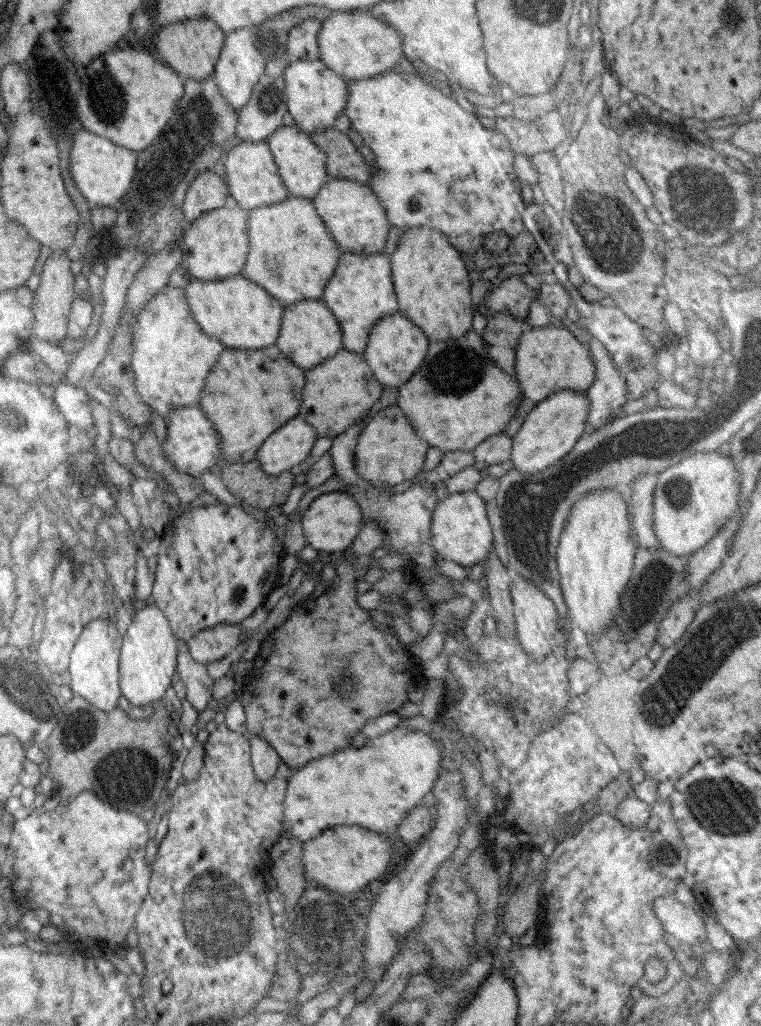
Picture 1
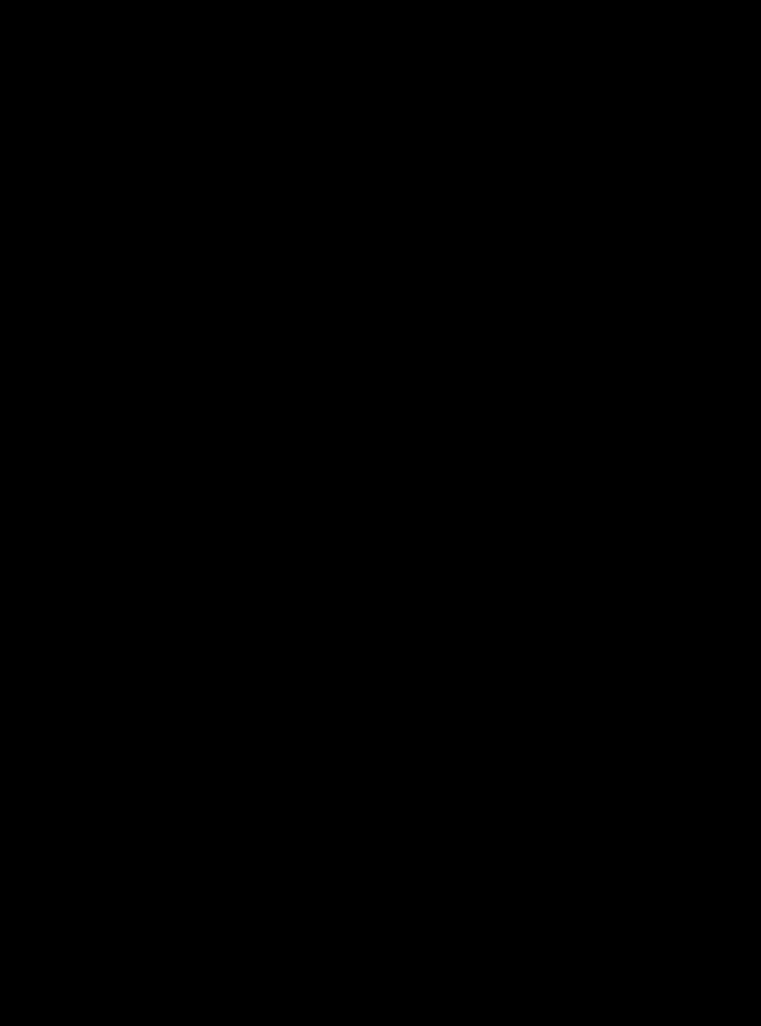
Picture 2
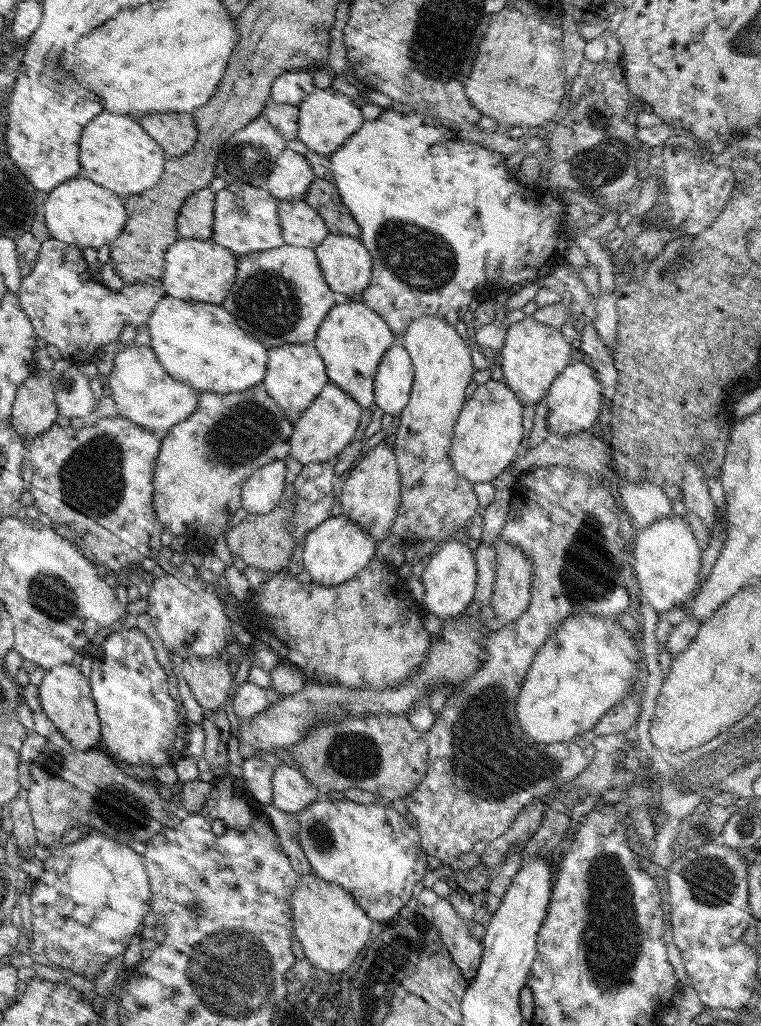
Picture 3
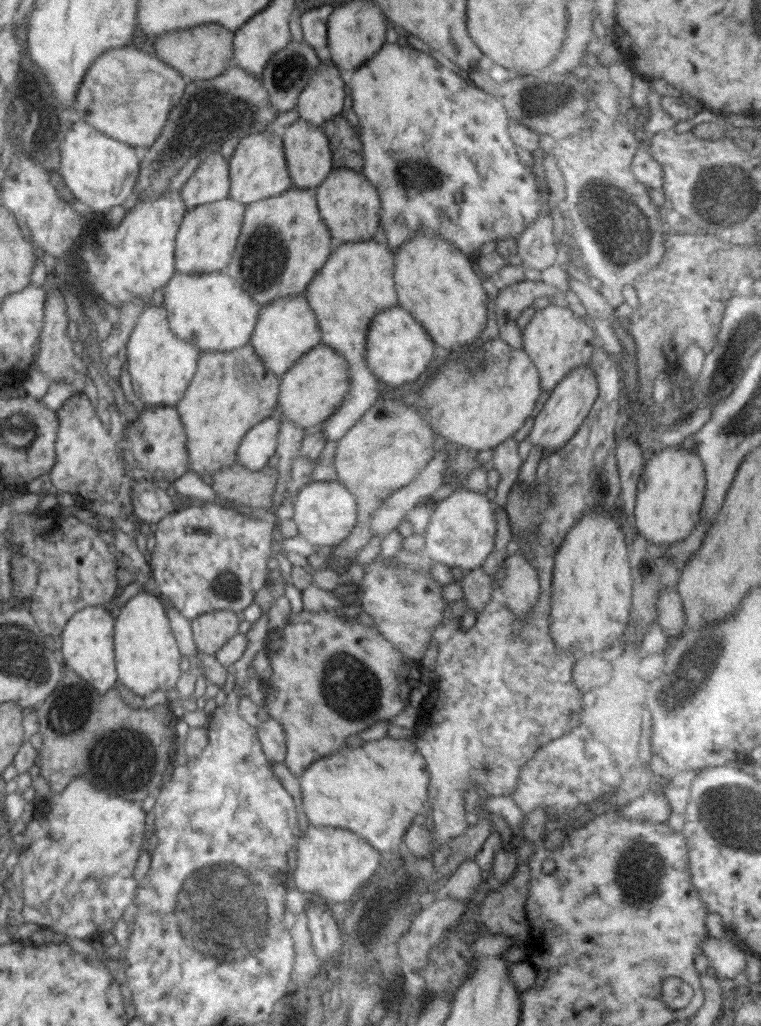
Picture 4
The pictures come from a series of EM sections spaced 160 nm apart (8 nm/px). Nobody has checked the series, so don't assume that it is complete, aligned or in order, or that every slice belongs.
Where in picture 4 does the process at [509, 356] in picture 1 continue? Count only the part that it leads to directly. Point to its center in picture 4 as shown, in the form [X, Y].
[512, 301]

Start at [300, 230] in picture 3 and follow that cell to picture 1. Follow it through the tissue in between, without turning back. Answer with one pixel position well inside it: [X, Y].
[300, 163]

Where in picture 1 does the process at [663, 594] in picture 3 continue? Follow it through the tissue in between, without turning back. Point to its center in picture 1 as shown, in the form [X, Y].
[694, 500]

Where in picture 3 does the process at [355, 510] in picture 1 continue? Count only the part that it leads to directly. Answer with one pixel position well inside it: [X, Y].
[336, 552]

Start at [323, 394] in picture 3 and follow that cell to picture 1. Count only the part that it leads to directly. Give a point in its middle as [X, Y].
[339, 392]

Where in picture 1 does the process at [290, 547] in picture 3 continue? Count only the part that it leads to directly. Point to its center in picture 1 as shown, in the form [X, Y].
[246, 479]

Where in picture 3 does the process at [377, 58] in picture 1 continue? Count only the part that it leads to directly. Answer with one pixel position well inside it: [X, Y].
[328, 117]

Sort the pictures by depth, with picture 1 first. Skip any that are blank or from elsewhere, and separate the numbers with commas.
1, 4, 3

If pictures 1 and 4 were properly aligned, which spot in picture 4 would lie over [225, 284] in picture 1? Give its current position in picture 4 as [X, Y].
[218, 282]

